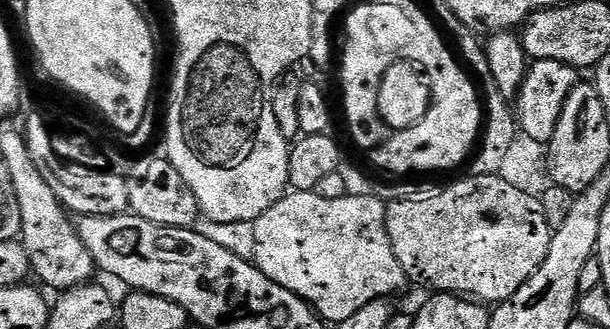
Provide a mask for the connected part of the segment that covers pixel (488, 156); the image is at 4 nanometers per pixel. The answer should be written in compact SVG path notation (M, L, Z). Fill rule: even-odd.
M449 17L447 21L449 28L456 33L457 42L454 42L455 49L458 51L459 57L466 63L467 69L482 83L482 94L486 99L486 121L482 126L482 141L479 143L478 153L471 159L471 173L475 176L499 174L502 164L505 163L506 152L509 151L510 144L514 142L518 135L516 115L510 105L510 100L499 91L497 84L494 82L493 73L490 72L485 43L473 31L468 30L466 24L462 24L458 19Z

